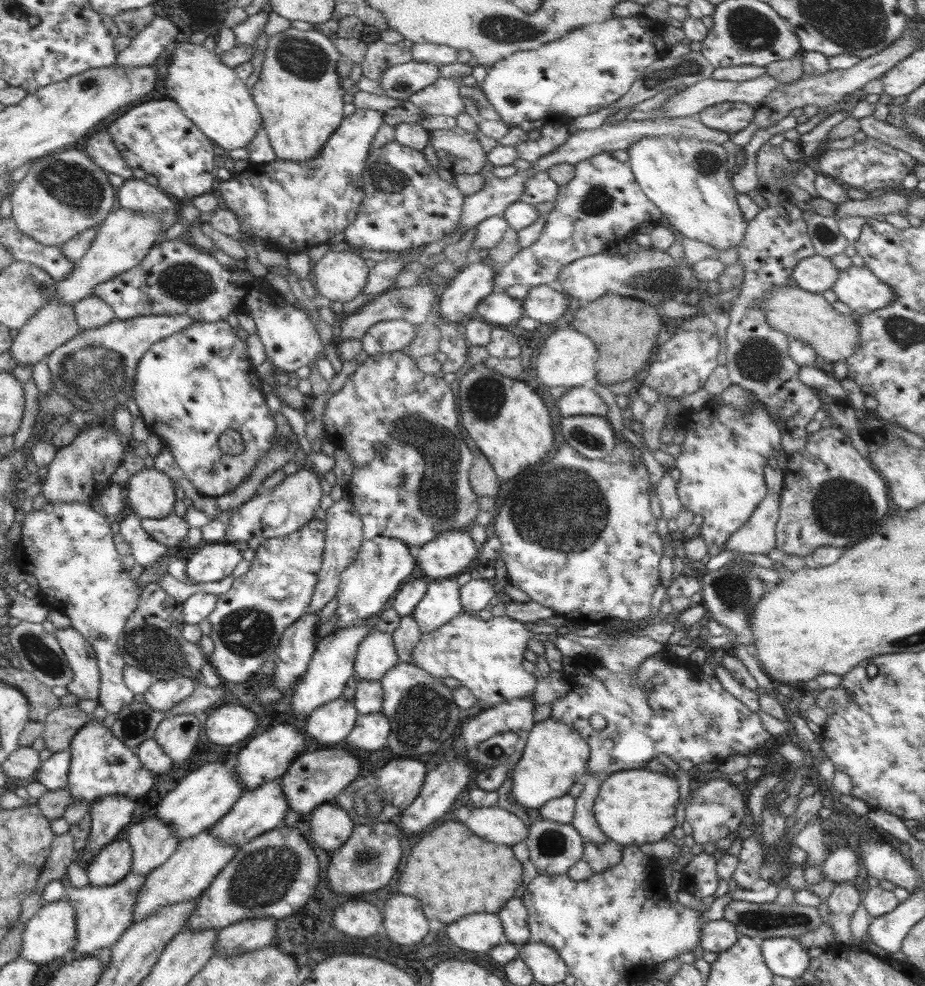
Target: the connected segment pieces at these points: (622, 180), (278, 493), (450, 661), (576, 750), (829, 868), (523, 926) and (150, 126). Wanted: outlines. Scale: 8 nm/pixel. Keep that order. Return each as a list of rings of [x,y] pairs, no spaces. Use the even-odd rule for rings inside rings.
[[[625,150],[602,152],[581,160],[574,165],[574,178],[565,185],[559,185],[558,194],[553,202],[554,207],[544,216],[545,222],[536,243],[521,249],[511,262],[508,262],[494,276],[494,292],[506,292],[508,286],[522,284],[525,287],[555,285],[560,269],[566,264],[587,255],[596,255],[600,246],[612,242],[626,243],[628,233],[635,233],[636,226],[642,222],[658,224],[664,219],[660,209],[644,194],[635,179],[630,159]]]
[[[310,466],[298,470],[271,490],[261,488],[251,500],[234,509],[233,516],[226,523],[227,536],[221,542],[248,542],[252,538],[276,539],[297,532],[315,518],[322,496],[321,476]]]
[[[462,612],[434,632],[421,634],[412,657],[416,666],[434,678],[456,678],[476,696],[476,704],[486,709],[514,698],[528,698],[534,693],[536,677],[522,667],[527,641],[533,635],[523,622],[508,615],[484,621],[478,615]]]
[[[551,717],[538,723],[534,722],[531,730],[526,733],[526,740],[524,741],[525,748],[521,754],[522,757],[512,772],[513,784],[511,792],[514,800],[516,800],[520,806],[537,810],[540,806],[544,806],[548,800],[566,795],[570,787],[576,784],[577,780],[586,772],[590,748],[575,732],[576,730],[568,728],[566,724],[562,724],[562,722],[558,722],[558,720],[552,720]]]
[[[848,845],[833,847],[822,861],[822,876],[836,884],[854,883],[859,880],[862,860],[857,850]]]
[[[512,897],[497,912],[504,928],[505,938],[518,947],[527,944],[531,938],[528,926],[528,912],[521,898]]]
[[[158,99],[132,106],[107,129],[120,156],[131,169],[140,168],[158,180],[158,188],[176,200],[211,192],[217,178],[214,141],[200,131],[172,99]]]

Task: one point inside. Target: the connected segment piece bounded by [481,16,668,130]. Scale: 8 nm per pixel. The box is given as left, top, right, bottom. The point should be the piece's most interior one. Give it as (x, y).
(592, 67)

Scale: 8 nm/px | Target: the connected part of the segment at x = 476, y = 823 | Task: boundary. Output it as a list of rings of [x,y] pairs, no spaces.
[[[498,805],[474,807],[464,824],[472,834],[494,844],[506,844],[512,847],[529,836],[529,830],[522,819]]]

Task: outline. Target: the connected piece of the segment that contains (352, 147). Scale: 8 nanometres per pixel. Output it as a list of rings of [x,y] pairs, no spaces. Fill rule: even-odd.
[[[357,109],[342,120],[339,128],[326,140],[320,154],[306,162],[276,159],[269,163],[248,163],[240,172],[232,172],[230,179],[220,180],[219,190],[224,207],[232,211],[240,221],[239,237],[251,243],[262,242],[282,253],[302,253],[310,248],[328,242],[332,236],[356,219],[360,203],[364,199],[364,166],[375,134],[383,124],[385,114],[378,110]]]

